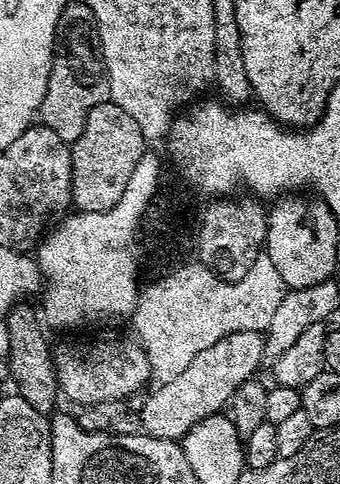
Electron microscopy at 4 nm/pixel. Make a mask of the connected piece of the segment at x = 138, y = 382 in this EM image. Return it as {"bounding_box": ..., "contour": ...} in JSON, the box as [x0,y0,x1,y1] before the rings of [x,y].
{"bounding_box":[52,336,152,408],"contour":[[[129,336],[129,338],[100,338],[97,342],[60,342],[55,343],[52,351],[52,359],[54,360],[54,368],[56,369],[56,384],[61,395],[64,394],[72,402],[77,402],[77,407],[83,408],[88,405],[96,404],[98,401],[114,400],[115,398],[128,400],[131,394],[136,394],[143,388],[147,382],[150,382],[152,378],[152,368],[150,366],[150,360],[146,356],[146,352],[140,347],[139,341],[135,337]]]}

